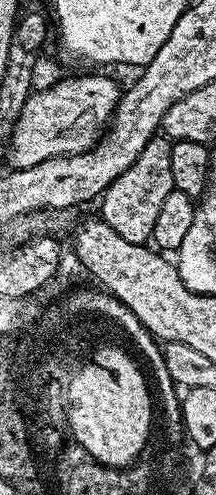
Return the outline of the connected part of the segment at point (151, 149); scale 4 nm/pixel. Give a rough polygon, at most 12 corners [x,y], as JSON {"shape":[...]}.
{"shape":[[151,138],[102,194],[101,218],[146,244],[174,190],[171,143]]}

